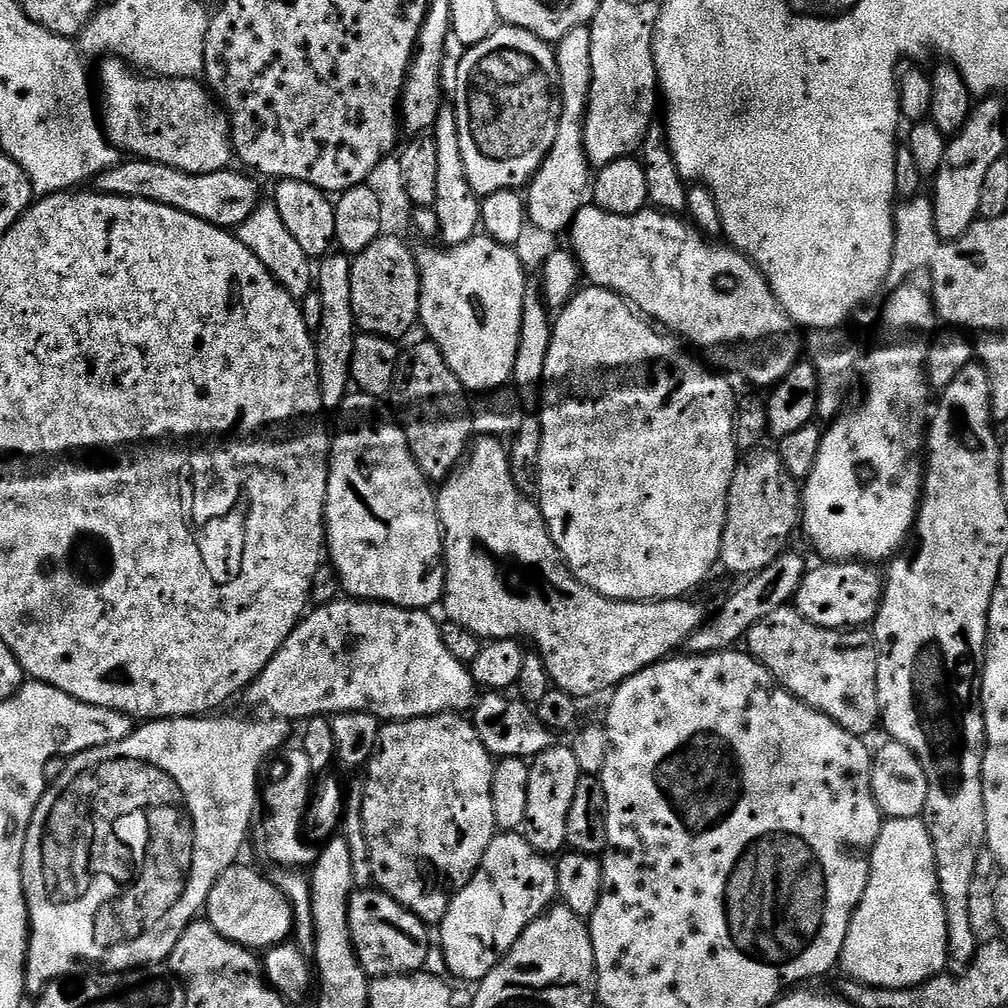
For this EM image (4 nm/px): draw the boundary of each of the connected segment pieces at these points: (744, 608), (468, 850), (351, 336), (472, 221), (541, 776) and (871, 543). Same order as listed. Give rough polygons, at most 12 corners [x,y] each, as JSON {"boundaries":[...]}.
{"boundaries":[[[785,550],[690,634],[694,656],[735,649],[791,605],[806,571]],[[471,719],[385,723],[375,887],[429,926],[498,835]],[[323,257],[314,332],[318,382],[328,410],[353,387],[358,329],[350,298],[352,260]],[[441,107],[439,239],[464,244],[481,231],[481,197],[466,178],[455,107]],[[568,746],[531,761],[522,832],[536,852],[565,851],[581,775]],[[929,289],[887,293],[864,397],[802,484],[824,562],[891,561],[916,527]]]}

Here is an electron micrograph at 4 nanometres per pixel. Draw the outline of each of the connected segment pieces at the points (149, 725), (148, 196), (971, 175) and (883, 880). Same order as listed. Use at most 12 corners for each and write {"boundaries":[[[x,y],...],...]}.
{"boundaries":[[[289,721],[71,757],[22,858],[24,986],[156,966],[241,859]],[[128,158],[95,191],[235,230],[262,203],[247,171]],[[981,99],[948,140],[930,196],[936,233],[978,219],[982,181],[1005,159],[1004,108]],[[885,819],[839,967],[913,988],[949,967],[936,855]]]}

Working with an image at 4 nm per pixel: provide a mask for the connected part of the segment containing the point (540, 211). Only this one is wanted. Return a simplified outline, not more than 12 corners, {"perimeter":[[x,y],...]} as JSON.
{"perimeter":[[591,27],[554,48],[558,138],[526,188],[528,223],[565,231],[594,172],[584,149]]}

